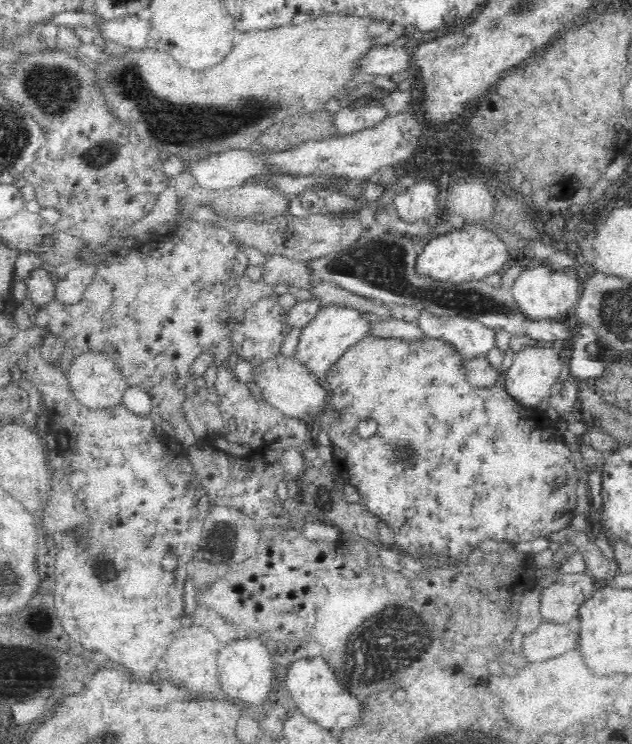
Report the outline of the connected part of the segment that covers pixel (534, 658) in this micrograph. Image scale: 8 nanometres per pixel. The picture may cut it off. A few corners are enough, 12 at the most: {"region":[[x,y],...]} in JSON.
{"region":[[541,623],[521,636],[527,662],[562,654],[564,625]]}

